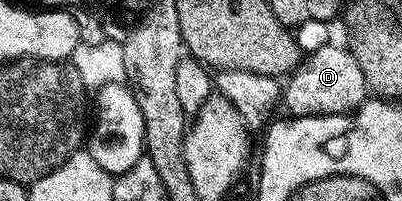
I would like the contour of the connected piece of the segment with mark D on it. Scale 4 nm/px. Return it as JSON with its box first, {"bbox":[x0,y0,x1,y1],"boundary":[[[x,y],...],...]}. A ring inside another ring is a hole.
{"bbox":[280,42,368,117],"boundary":[[[331,42],[309,53],[295,71],[289,74],[281,89],[280,104],[290,111],[287,113],[291,117],[341,116],[353,113],[367,100],[368,89],[360,62],[356,62],[349,47],[341,48],[337,42]]]}

